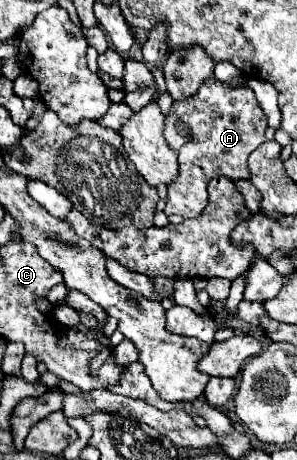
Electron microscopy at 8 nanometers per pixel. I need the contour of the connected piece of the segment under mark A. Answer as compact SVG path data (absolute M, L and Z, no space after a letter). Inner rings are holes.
M209 78L205 86L199 88L197 96L191 96L183 102L173 102L171 112L165 116L165 138L169 148L177 150L179 154L179 178L169 184L169 200L165 206L165 214L181 214L183 218L199 216L201 210L207 206L207 182L215 176L225 176L229 180L247 180L247 158L249 154L265 142L265 114L261 104L255 98L255 92L249 86L229 88L215 78Z

